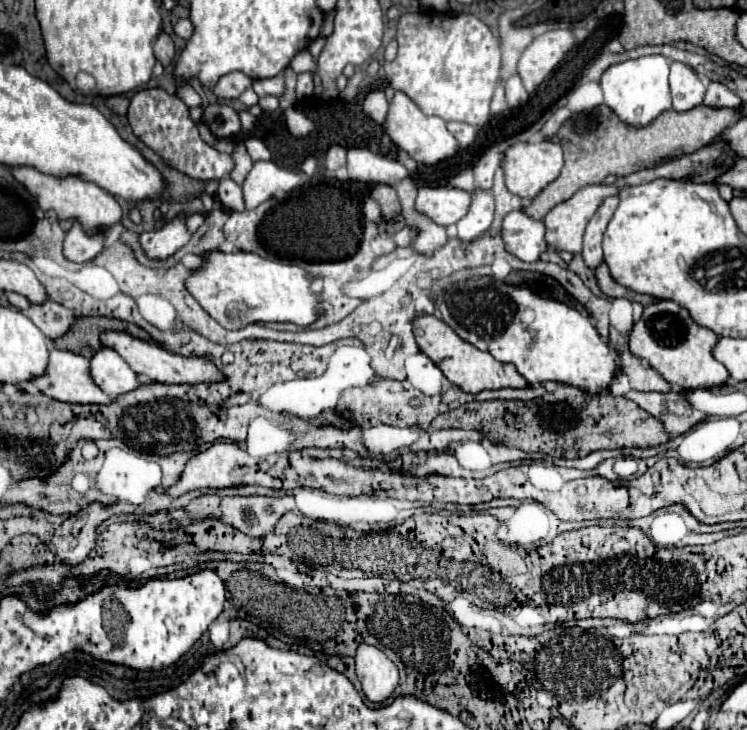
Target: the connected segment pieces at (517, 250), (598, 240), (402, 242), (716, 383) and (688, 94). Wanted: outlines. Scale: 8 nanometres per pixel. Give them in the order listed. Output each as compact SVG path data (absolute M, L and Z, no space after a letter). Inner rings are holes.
M512 211L502 223L506 249L522 261L538 261L546 251L544 221L528 217L524 211Z
M608 197L600 207L598 211L594 213L594 217L590 219L588 227L586 227L586 233L584 233L584 251L582 251L582 257L586 261L586 265L590 269L596 269L602 261L604 261L604 255L602 255L602 235L606 231L606 225L608 221L612 219L614 211L618 207L618 197Z
M406 225L406 227L402 227L400 231L394 233L394 241L396 241L398 247L410 247L410 243L412 243L412 239L414 239L416 235L418 235L418 231Z
M660 301L648 305L644 315L630 333L630 351L640 359L648 359L650 367L656 369L670 385L688 389L710 389L726 385L730 373L712 355L718 343L718 335L702 325L698 325L690 313L674 301Z
M672 63L670 71L670 89L674 111L684 113L702 105L706 85L698 79L696 71L684 63Z

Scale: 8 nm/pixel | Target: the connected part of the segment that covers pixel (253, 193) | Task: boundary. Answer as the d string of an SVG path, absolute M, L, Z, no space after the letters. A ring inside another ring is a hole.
M306 157L300 167L278 167L272 161L256 161L252 171L248 173L242 193L246 209L254 209L266 199L282 199L294 187L306 183L316 171L316 157Z

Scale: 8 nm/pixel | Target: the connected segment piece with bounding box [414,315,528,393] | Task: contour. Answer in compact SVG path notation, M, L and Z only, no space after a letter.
M436 315L426 319L418 317L414 323L414 335L420 351L440 367L440 371L446 375L450 383L454 383L466 393L478 393L484 389L502 389L502 387L514 387L514 389L528 387L528 381L516 371L514 365L496 361L490 353L480 351L472 343L466 343L450 325L446 325Z

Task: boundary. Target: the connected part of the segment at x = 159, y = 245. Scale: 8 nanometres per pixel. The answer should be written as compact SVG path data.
M180 215L156 231L140 235L140 247L148 259L168 259L190 241L186 219Z

